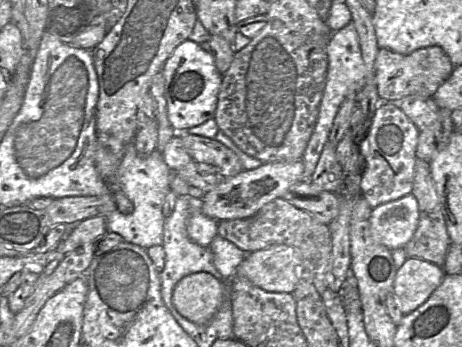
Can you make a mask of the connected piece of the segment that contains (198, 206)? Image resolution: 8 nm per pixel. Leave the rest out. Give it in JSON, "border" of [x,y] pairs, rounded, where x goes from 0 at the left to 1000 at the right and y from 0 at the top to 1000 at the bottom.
{"border":[[[409,565],[409,628],[405,674],[409,686],[439,712],[452,712],[472,677],[472,643],[437,608],[439,576]]]}

